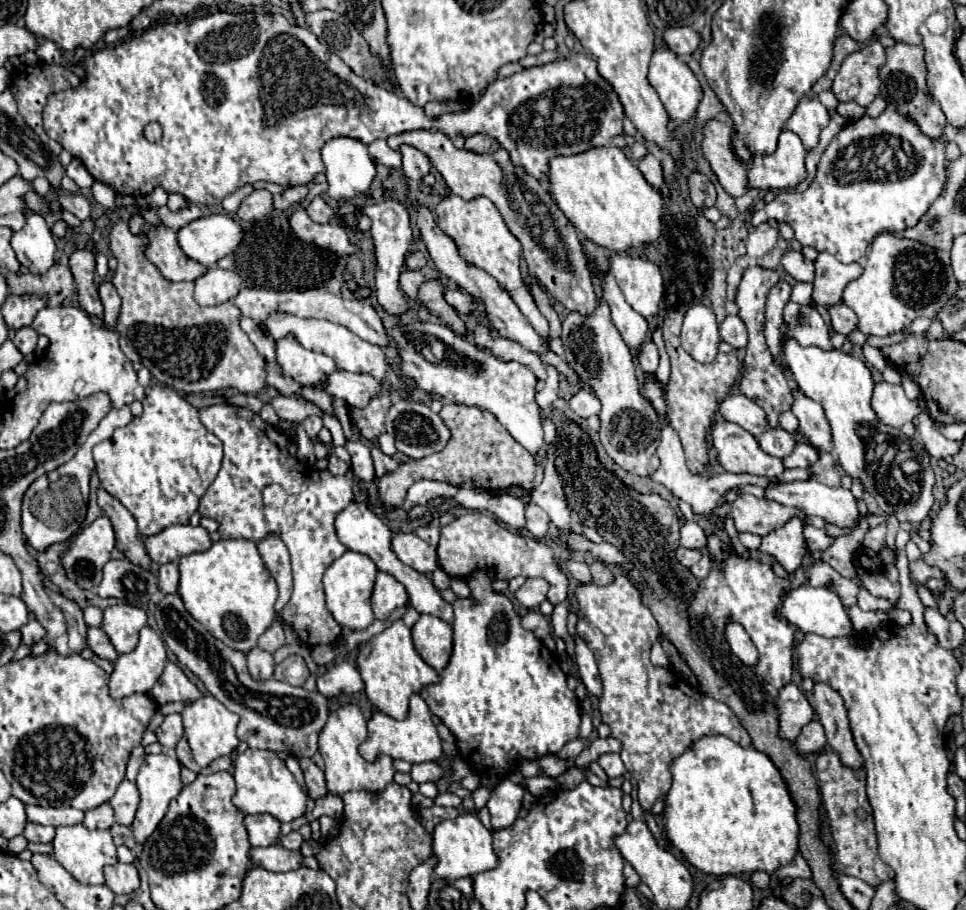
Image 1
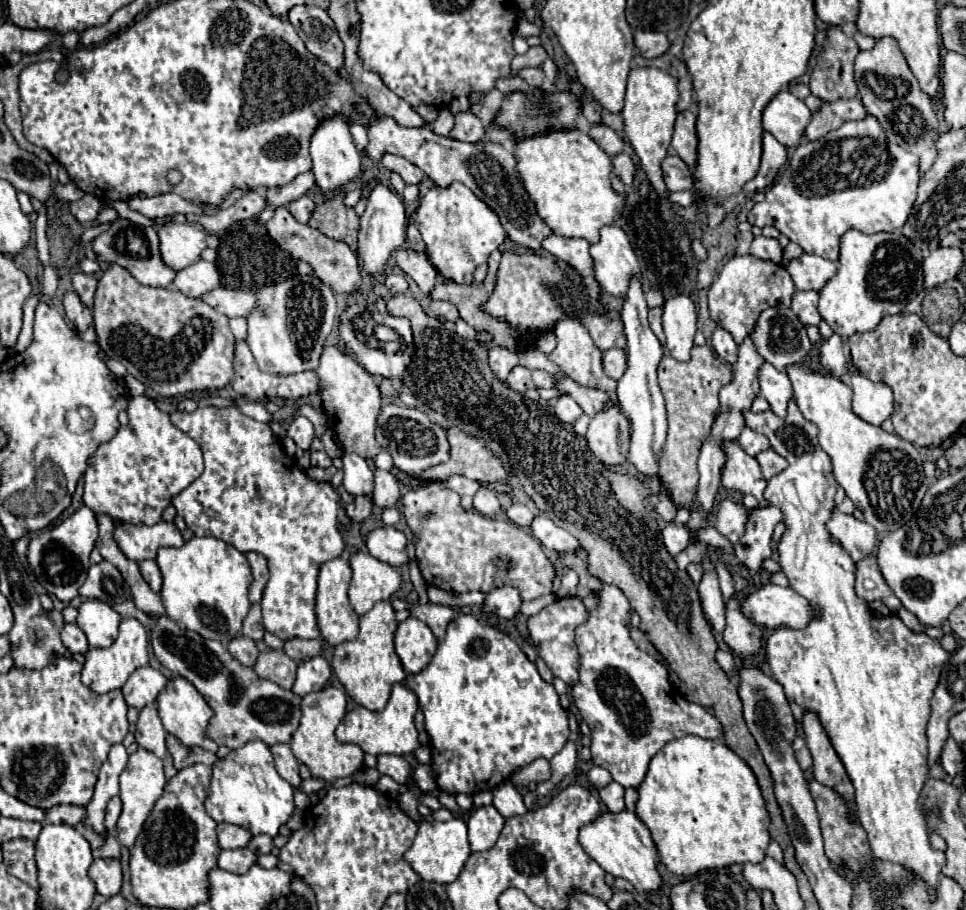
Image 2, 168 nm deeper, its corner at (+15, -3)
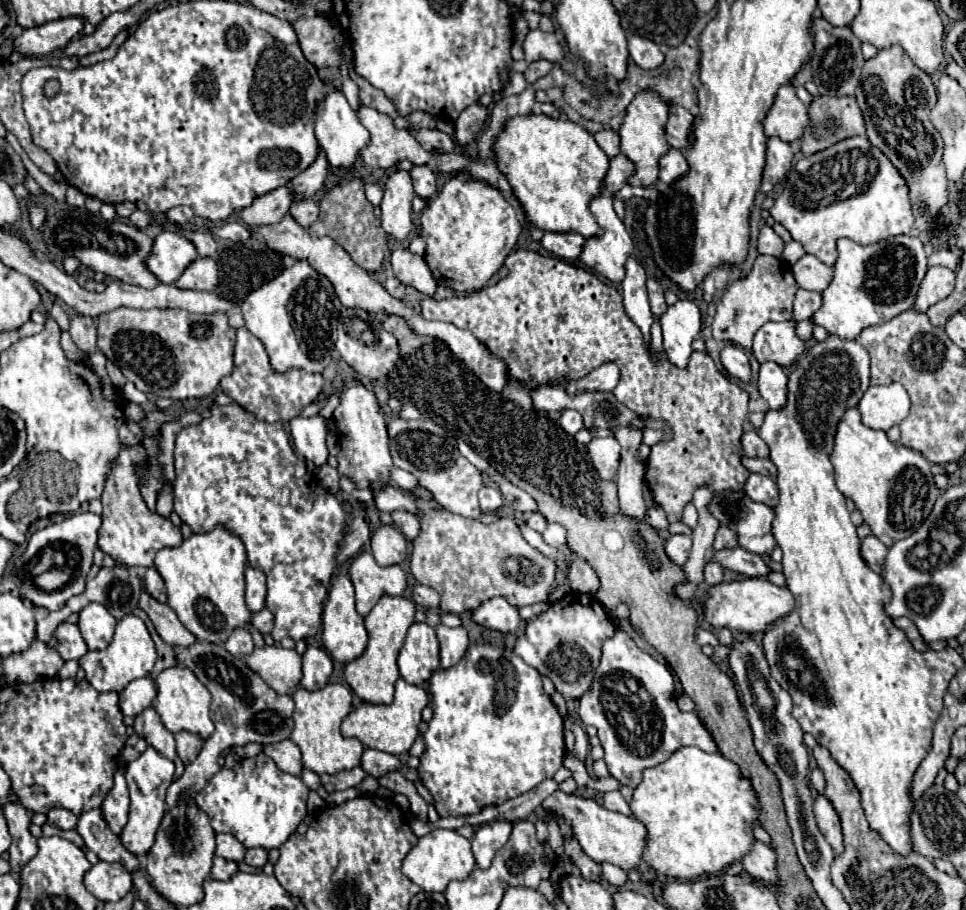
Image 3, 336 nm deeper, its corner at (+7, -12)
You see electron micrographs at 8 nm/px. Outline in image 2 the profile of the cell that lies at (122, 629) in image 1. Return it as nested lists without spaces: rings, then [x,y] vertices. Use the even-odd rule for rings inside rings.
[[[92,599],[78,607],[76,625],[86,633],[90,647],[108,647],[108,643],[116,639],[120,619],[122,617],[110,605]]]

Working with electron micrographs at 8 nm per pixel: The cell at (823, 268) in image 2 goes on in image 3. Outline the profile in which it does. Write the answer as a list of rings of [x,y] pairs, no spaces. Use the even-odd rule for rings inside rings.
[[[810,254],[802,256],[792,266],[792,274],[800,288],[808,288],[812,292],[824,292],[824,288],[832,282],[832,268]]]

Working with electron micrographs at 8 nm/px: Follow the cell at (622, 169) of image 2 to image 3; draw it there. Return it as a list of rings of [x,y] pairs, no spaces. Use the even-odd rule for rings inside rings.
[[[618,154],[610,160],[610,168],[608,168],[608,174],[606,174],[606,190],[610,194],[616,194],[622,186],[626,186],[626,180],[628,176],[632,176],[632,162],[624,156],[624,154]]]

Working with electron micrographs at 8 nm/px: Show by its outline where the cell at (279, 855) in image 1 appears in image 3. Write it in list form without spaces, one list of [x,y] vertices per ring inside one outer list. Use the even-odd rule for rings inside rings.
[[[214,858],[214,866],[212,866],[212,878],[214,880],[230,880],[236,872],[238,872],[238,862]]]

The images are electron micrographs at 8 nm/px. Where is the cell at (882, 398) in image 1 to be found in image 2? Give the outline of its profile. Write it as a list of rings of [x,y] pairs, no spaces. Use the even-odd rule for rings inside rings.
[[[854,373],[848,377],[848,385],[854,391],[854,401],[852,401],[852,411],[872,423],[872,425],[882,425],[892,411],[894,411],[894,393],[888,385],[884,383],[874,383],[868,377]]]

